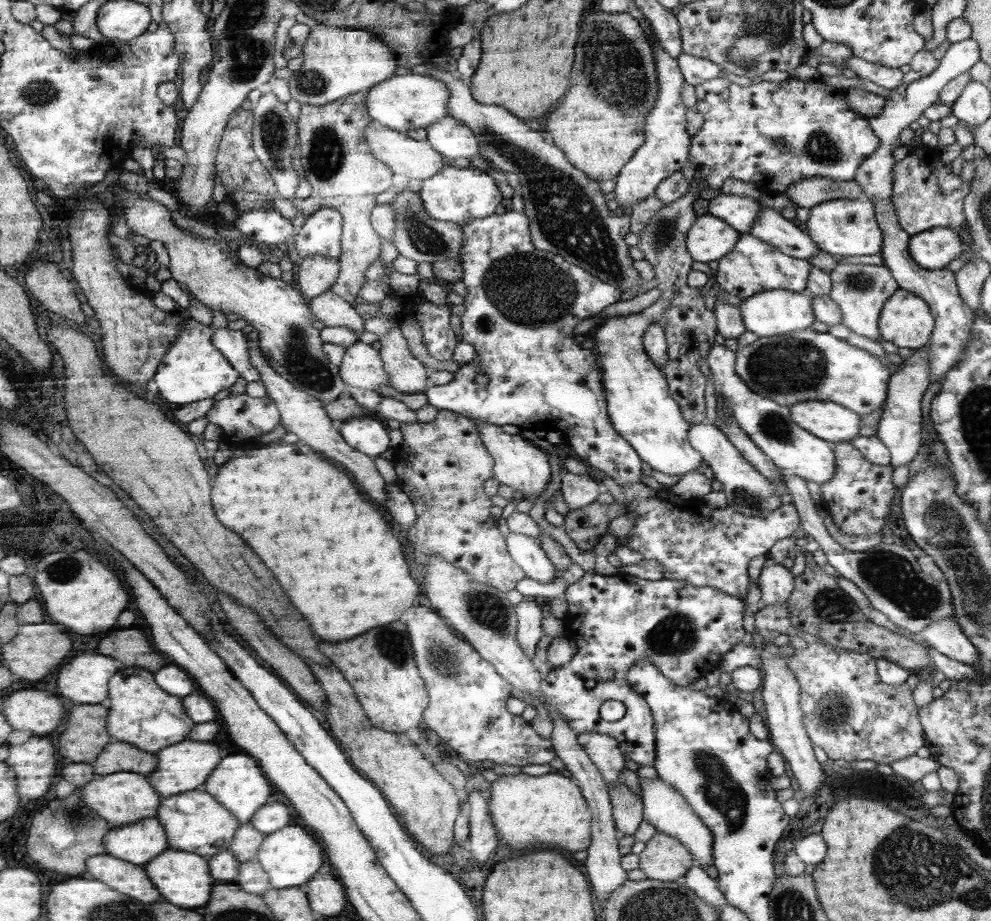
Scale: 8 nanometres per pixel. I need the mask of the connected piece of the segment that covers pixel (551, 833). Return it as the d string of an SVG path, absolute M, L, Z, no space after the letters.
M551 771L543 776L504 776L492 782L489 813L498 838L516 850L566 848L586 850L594 842L594 813L584 798L578 781Z

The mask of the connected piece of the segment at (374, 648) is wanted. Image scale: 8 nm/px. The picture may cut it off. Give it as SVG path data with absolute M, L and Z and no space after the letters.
M392 622L355 638L342 642L319 641L319 648L353 685L355 695L373 725L393 733L406 733L414 726L420 727L422 712L430 704L430 692L416 670L410 640L406 638L406 624Z

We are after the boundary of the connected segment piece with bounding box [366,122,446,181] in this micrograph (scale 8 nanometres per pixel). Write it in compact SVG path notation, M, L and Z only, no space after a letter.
M373 122L367 127L366 134L371 152L379 158L383 164L388 165L393 173L401 175L403 179L416 178L416 180L432 179L446 165L444 158L426 142L409 137L406 132L398 132L378 122Z

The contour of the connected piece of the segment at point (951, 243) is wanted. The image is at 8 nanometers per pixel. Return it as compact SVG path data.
M936 227L909 238L911 257L925 269L944 269L963 253L959 234L948 227Z

